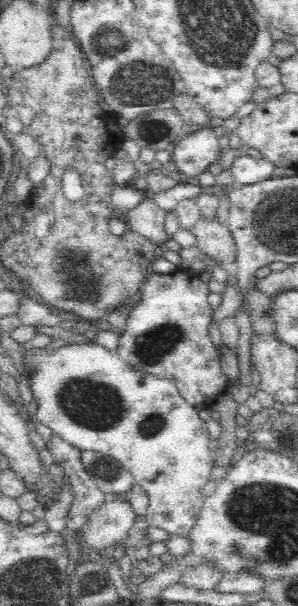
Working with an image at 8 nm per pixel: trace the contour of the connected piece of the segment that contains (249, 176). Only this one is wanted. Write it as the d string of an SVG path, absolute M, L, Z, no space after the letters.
M248 154L235 160L230 168L231 176L238 187L255 184L272 178L274 166L263 157L254 159Z

